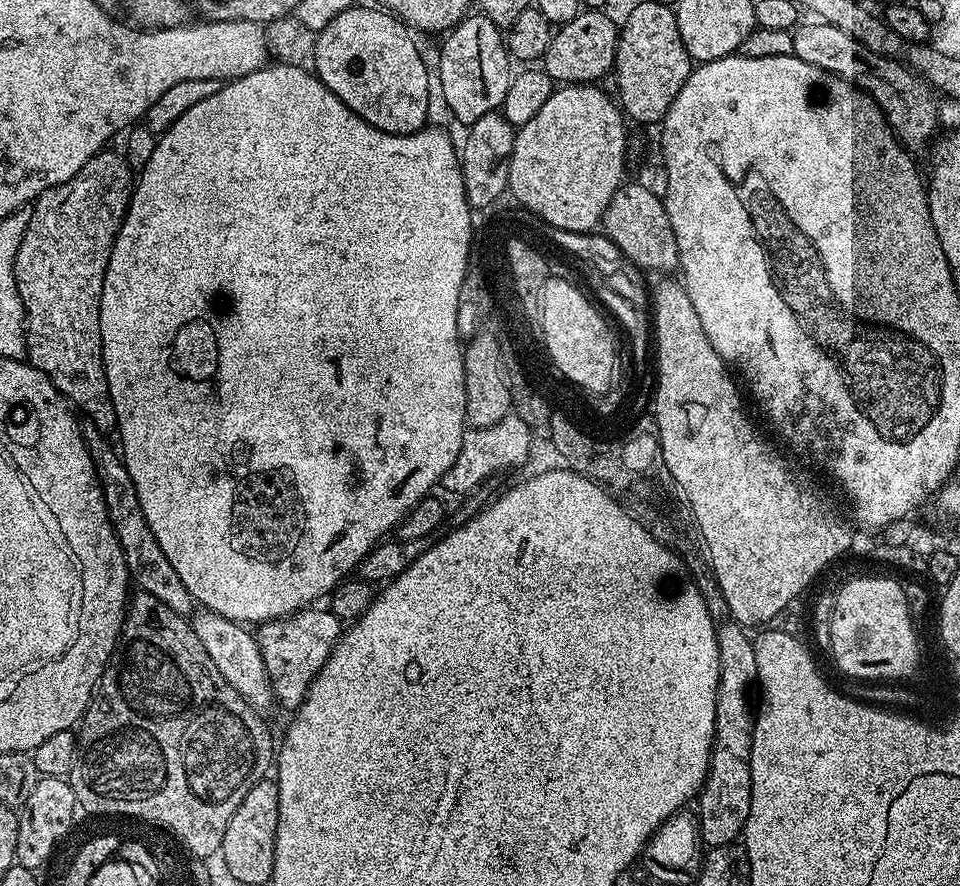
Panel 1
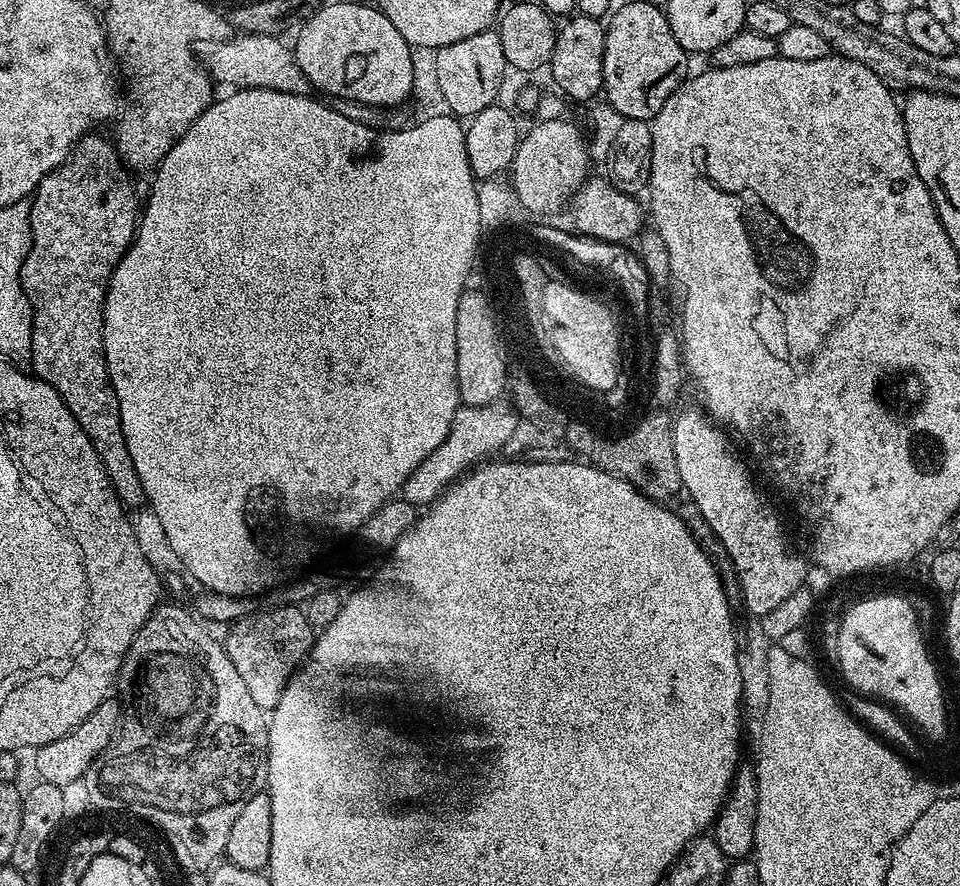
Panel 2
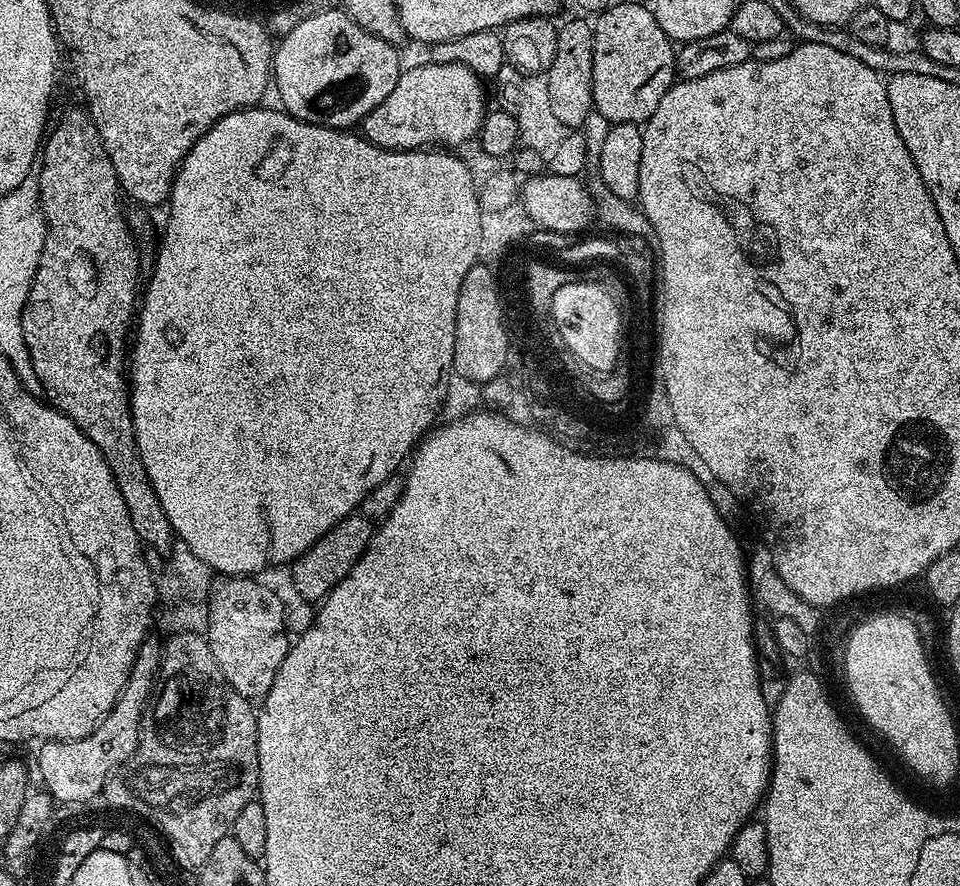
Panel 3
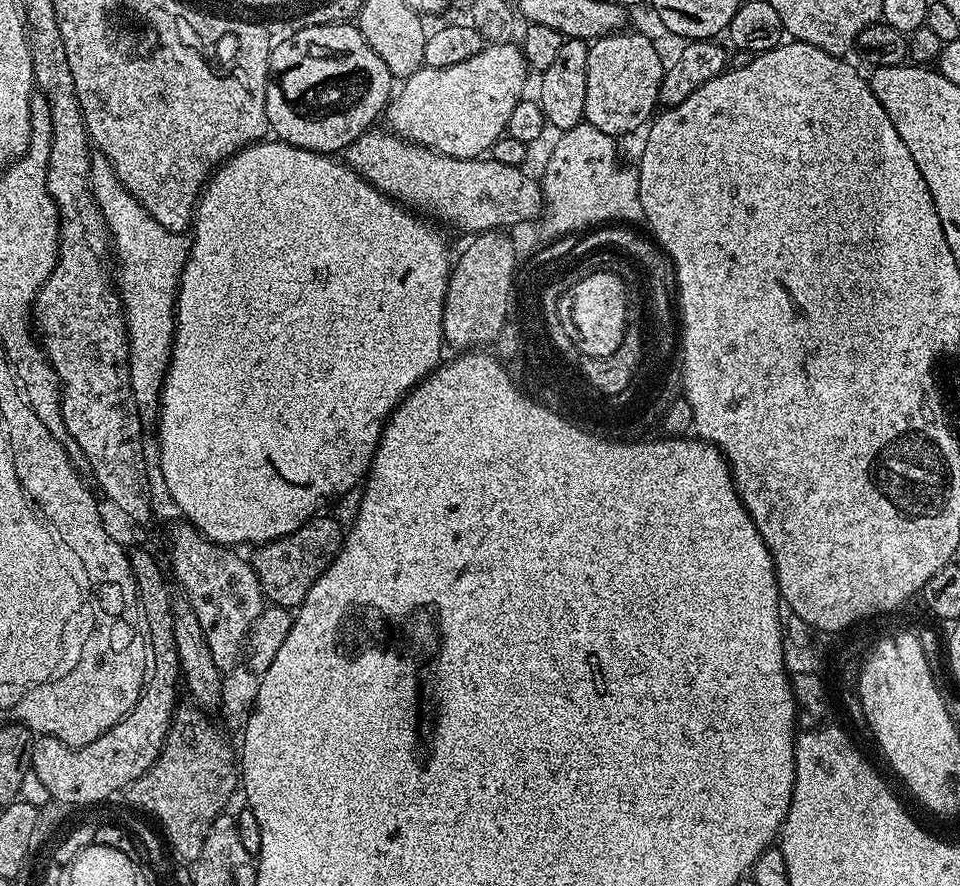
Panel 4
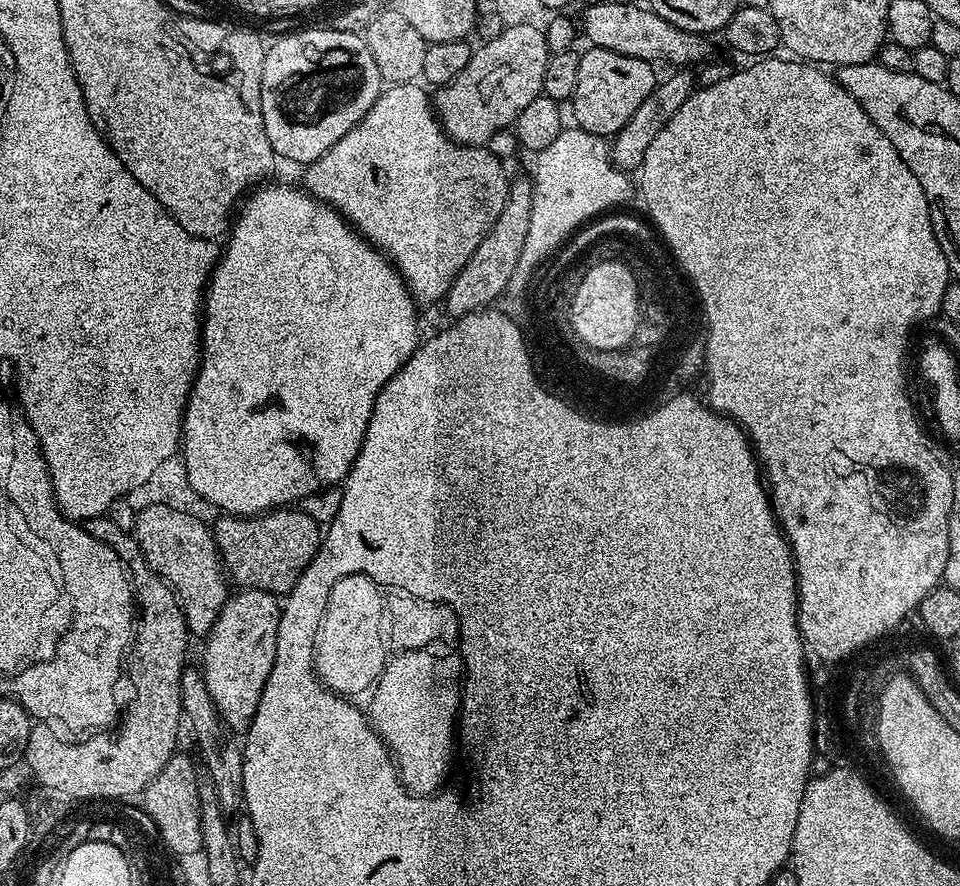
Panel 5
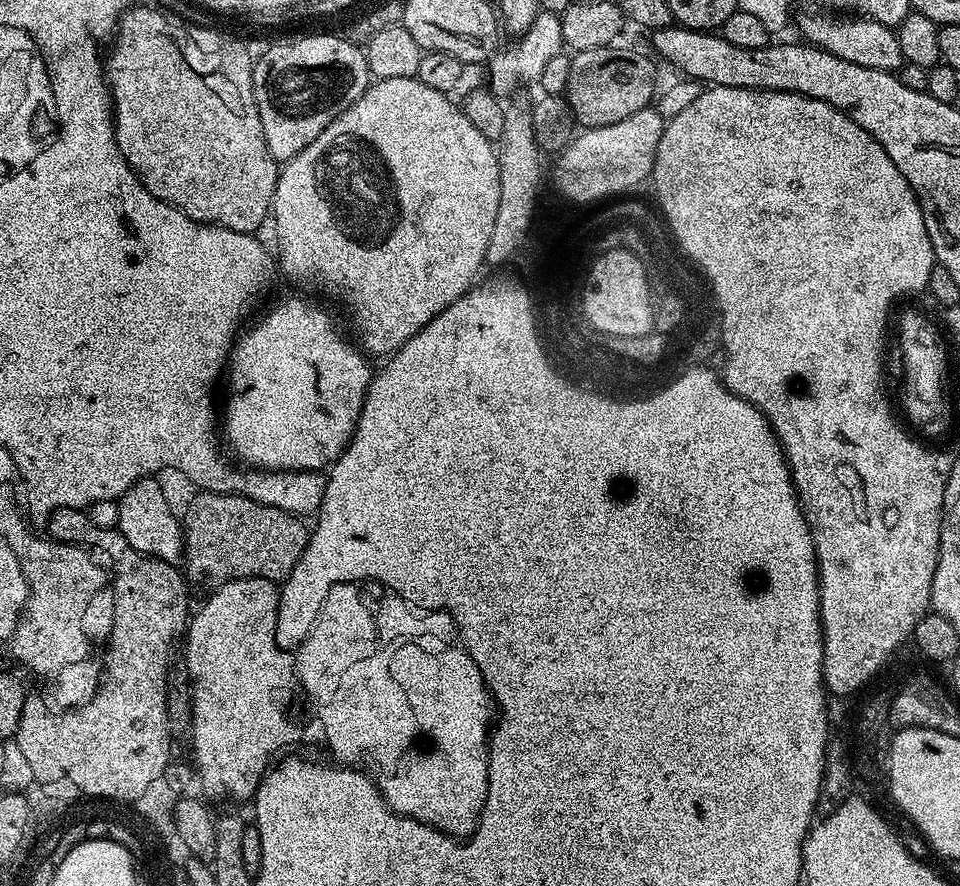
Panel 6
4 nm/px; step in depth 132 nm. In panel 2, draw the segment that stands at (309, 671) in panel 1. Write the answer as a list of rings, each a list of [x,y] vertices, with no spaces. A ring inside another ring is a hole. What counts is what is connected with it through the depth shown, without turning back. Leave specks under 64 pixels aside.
[[[286,607],[261,612],[255,618],[238,620],[227,631],[228,637],[223,637],[222,643],[230,662],[234,662],[234,670],[238,670],[246,685],[246,691],[260,708],[270,710],[278,706],[282,690],[286,690],[296,669],[309,659],[314,639],[312,623],[299,607]]]

